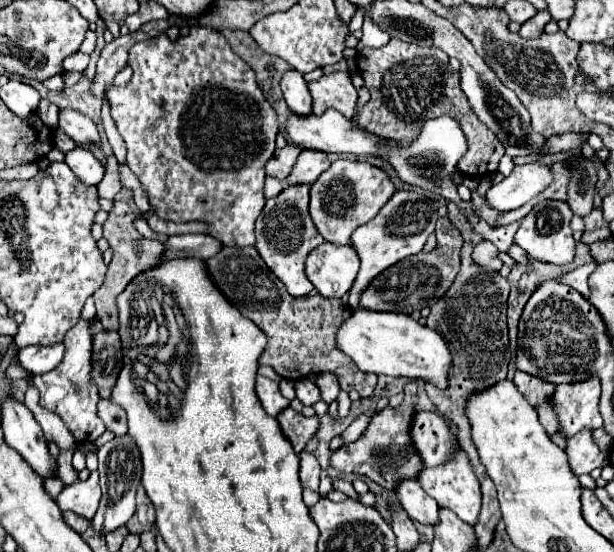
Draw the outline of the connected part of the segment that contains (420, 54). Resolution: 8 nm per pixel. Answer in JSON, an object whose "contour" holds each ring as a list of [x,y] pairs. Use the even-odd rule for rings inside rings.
{"contour":[[[391,38],[387,46],[375,50],[363,48],[357,54],[357,70],[371,92],[369,102],[357,114],[357,124],[361,128],[399,142],[411,142],[425,120],[447,114],[461,124],[461,130],[469,142],[467,154],[459,160],[459,172],[467,176],[483,176],[497,170],[499,160],[505,154],[503,146],[497,136],[477,118],[477,114],[473,114],[459,86],[459,72],[451,68],[449,56],[443,50],[421,48],[417,44]]]}

